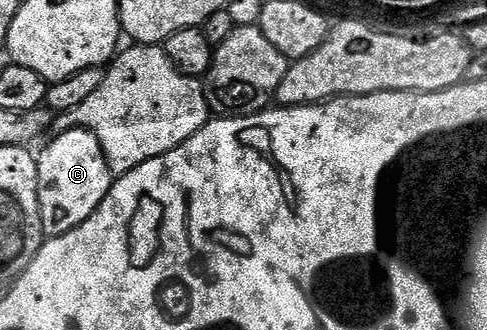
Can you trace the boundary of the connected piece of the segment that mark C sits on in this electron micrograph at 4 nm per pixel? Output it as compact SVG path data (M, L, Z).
M86 128L58 132L54 140L37 156L39 178L39 214L46 237L62 236L79 226L103 202L115 179L99 146L99 138Z

